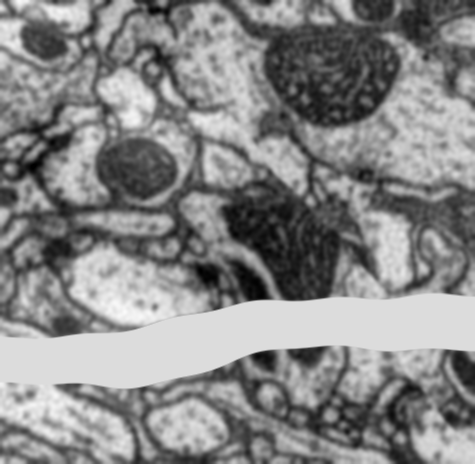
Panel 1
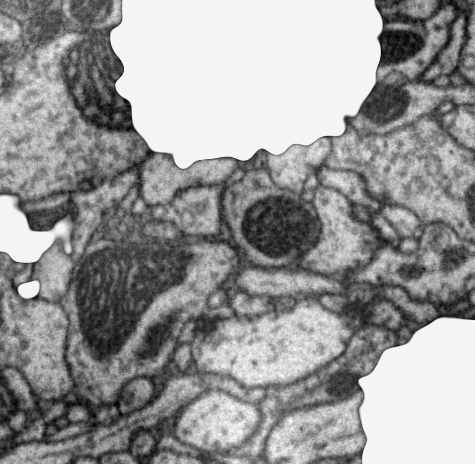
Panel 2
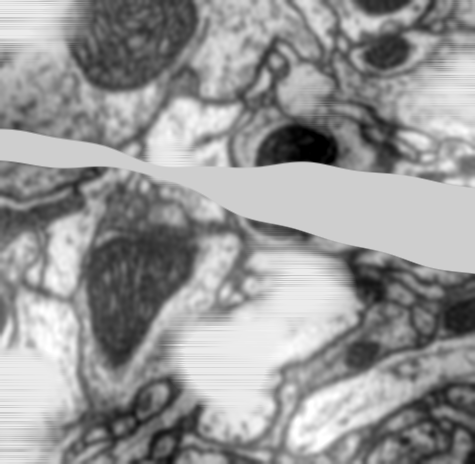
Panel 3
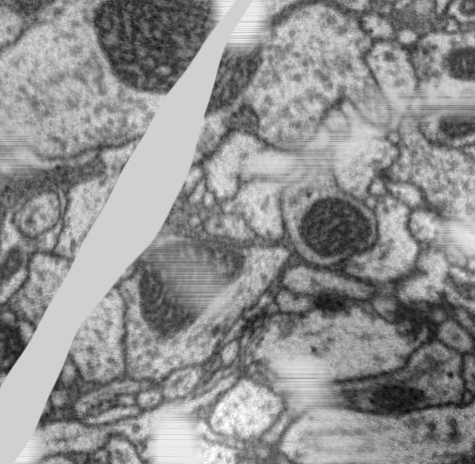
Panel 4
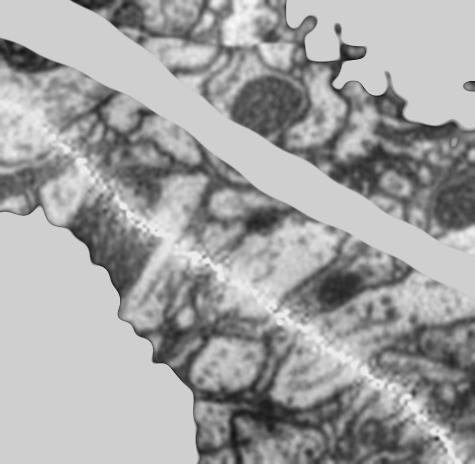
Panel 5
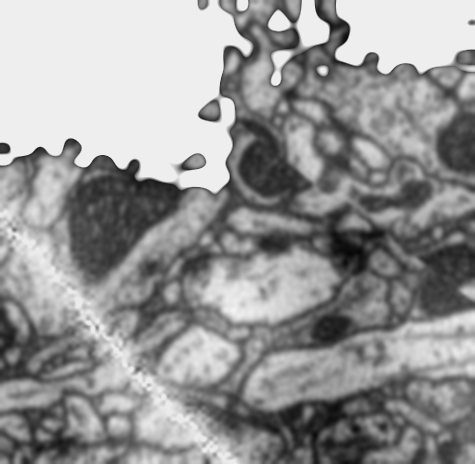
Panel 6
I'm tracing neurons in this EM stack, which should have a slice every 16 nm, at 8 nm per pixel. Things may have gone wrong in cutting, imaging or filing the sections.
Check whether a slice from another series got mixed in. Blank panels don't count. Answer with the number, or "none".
none

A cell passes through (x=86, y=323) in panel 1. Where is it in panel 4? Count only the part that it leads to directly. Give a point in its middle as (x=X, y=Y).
(x=436, y=377)

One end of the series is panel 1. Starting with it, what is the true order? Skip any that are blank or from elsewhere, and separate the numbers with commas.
1, 2, 3, 6, 4, 5

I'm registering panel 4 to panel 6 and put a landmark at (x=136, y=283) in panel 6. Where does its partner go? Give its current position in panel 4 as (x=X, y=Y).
(x=200, y=345)

